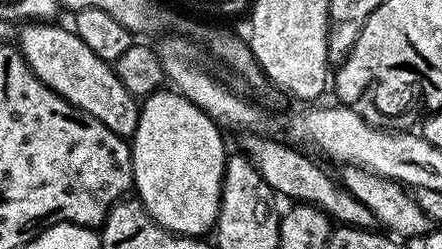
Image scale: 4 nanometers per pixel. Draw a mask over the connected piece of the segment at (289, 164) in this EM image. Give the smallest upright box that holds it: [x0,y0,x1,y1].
[242,134,377,230]

